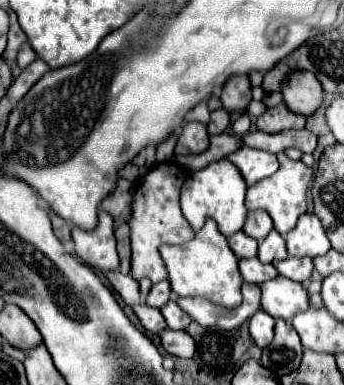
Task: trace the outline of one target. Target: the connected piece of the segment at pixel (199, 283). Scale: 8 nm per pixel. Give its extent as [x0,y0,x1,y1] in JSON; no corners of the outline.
[161,219,243,309]

